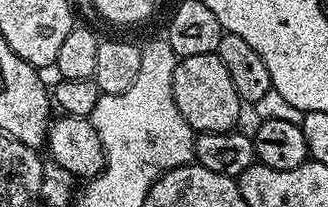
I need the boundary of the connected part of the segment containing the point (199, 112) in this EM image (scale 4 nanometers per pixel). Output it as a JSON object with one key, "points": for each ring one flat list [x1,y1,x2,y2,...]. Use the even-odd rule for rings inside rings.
{"points":[[217,53,204,55,188,55,181,58,172,75,172,95,176,99,176,107,180,115,198,133,229,133,235,128,244,109,244,102,236,95,236,87,232,87,232,78,220,63]]}

